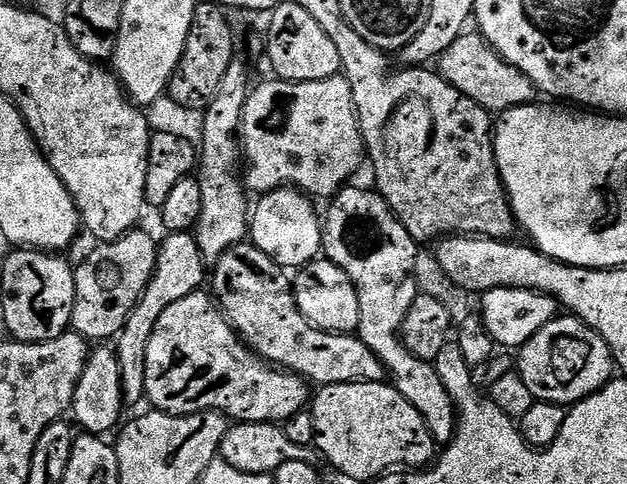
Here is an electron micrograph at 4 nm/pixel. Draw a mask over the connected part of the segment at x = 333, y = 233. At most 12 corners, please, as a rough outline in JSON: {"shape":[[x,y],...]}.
{"shape":[[380,194],[328,201],[324,259],[359,294],[360,336],[444,446],[457,405],[401,340],[418,241]]}

